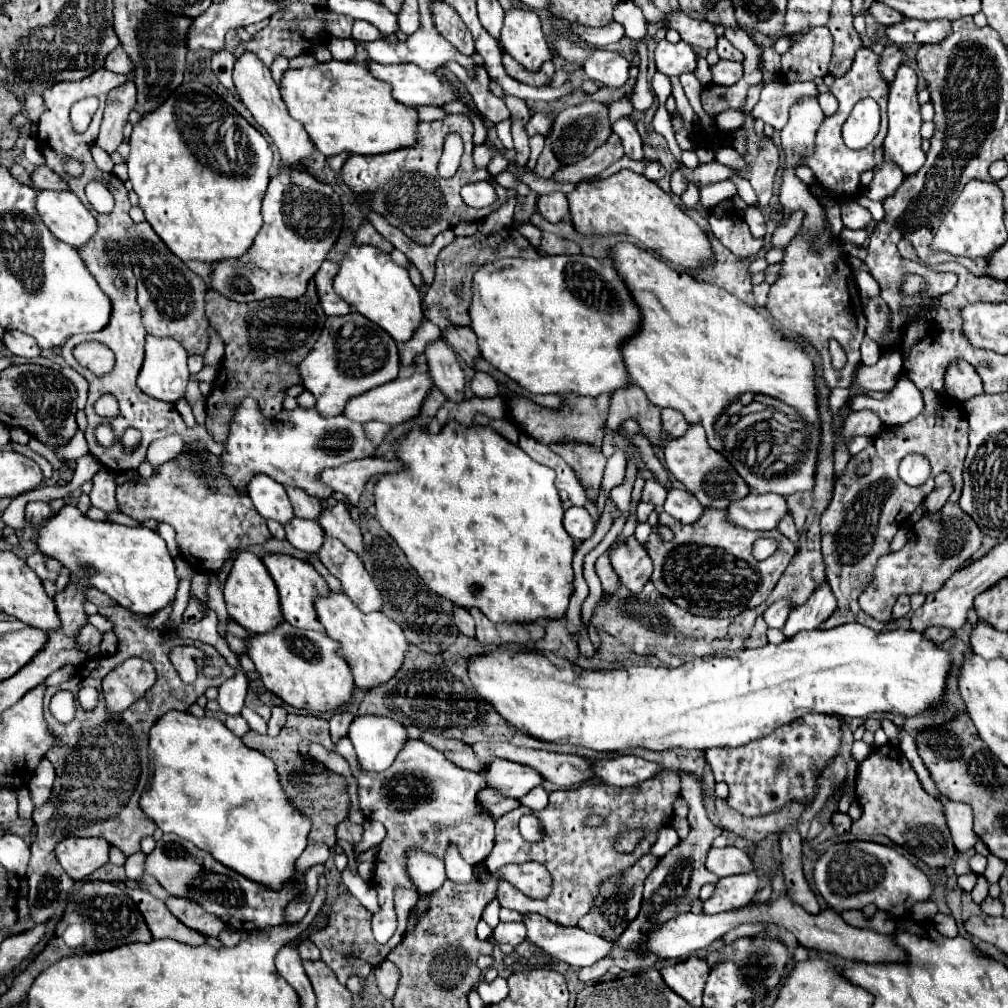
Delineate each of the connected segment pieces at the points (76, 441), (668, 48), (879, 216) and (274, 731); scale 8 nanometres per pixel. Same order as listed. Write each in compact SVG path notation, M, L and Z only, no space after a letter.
M76 431L76 435L68 443L58 445L58 447L52 447L52 451L56 453L58 459L64 459L64 461L68 461L68 459L74 459L74 461L80 459L82 455L88 453L88 445L86 445L84 433L82 431Z
M662 39L656 43L654 55L656 55L656 69L668 77L696 69L696 53L684 41L672 45L666 39Z
M864 193L856 195L854 199L856 199L862 207L866 207L866 209L872 213L872 219L874 219L874 221L882 221L882 219L884 219L884 207L882 207L882 203L878 203L878 201L872 201L872 199L864 197Z
M281 706L272 707L270 721L268 721L268 735L276 737L284 727L284 723L286 723L286 710Z

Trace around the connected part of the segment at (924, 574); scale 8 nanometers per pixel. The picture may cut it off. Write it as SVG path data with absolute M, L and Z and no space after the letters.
M946 503L936 523L932 523L930 517L920 519L912 527L904 549L880 557L872 585L868 585L860 595L860 607L882 623L892 621L892 607L902 593L936 593L954 571L966 565L966 561L980 549L980 543L982 531L972 521L972 517L968 517L956 503Z

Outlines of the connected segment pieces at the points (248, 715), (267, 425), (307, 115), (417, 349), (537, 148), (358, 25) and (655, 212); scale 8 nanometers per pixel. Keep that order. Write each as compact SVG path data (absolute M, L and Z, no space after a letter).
M244 707L244 709L242 709L242 717L248 721L248 725L250 725L252 731L256 731L256 733L266 733L266 721L264 721L256 711L252 711L250 707Z
M244 399L230 423L230 435L228 435L228 445L222 453L222 461L224 461L224 473L230 477L234 487L240 485L248 485L250 477L256 473L266 473L268 477L276 479L278 483L286 483L286 485L294 485L304 489L306 493L310 493L312 497L322 497L328 499L332 495L332 489L324 487L322 483L314 481L316 475L326 469L326 467L338 467L346 461L352 459L360 459L360 457L370 457L376 451L374 445L370 445L370 441L366 439L362 425L356 421L346 419L344 415L336 415L336 417L320 417L316 409L304 409L304 407L296 407L294 411L280 411L276 417L266 419L260 409L258 403L254 399Z
M332 59L326 63L304 65L302 69L286 69L278 87L280 87L282 101L288 107L288 113L304 125L316 149L326 157L338 155L342 151L358 153L358 155L376 155L400 147L410 147L412 143L416 143L416 123L420 121L416 109L406 107L396 99L392 99L390 87L378 81L362 63Z
M424 317L422 323L420 323L420 327L416 329L416 333L412 335L412 339L406 343L406 351L402 353L402 363L406 363L406 365L414 363L414 357L416 357L418 353L424 353L426 345L428 345L430 341L436 341L438 337L440 337L440 327L434 325L432 321L428 321L428 319Z
M532 135L532 137L530 137L530 159L528 159L528 163L526 163L530 169L534 169L536 159L538 159L538 155L542 153L542 149L544 149L544 137L542 137L542 135Z
M354 21L354 29L352 29L352 39L354 41L376 41L376 39L384 39L384 41L396 41L396 35L382 35L372 23L368 21Z
M622 169L606 179L584 179L568 193L570 219L578 233L582 235L614 235L626 233L636 237L646 249L654 251L658 257L694 269L708 265L714 255L710 241L702 227L698 227L658 183L648 181L630 169Z

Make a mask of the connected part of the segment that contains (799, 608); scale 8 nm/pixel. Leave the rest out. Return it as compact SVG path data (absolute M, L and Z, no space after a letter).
M824 581L822 585L818 585L818 589L810 595L810 599L804 605L796 605L784 625L784 635L792 637L798 631L804 629L818 629L818 625L822 621L826 621L836 609L836 597L828 585L828 581Z

